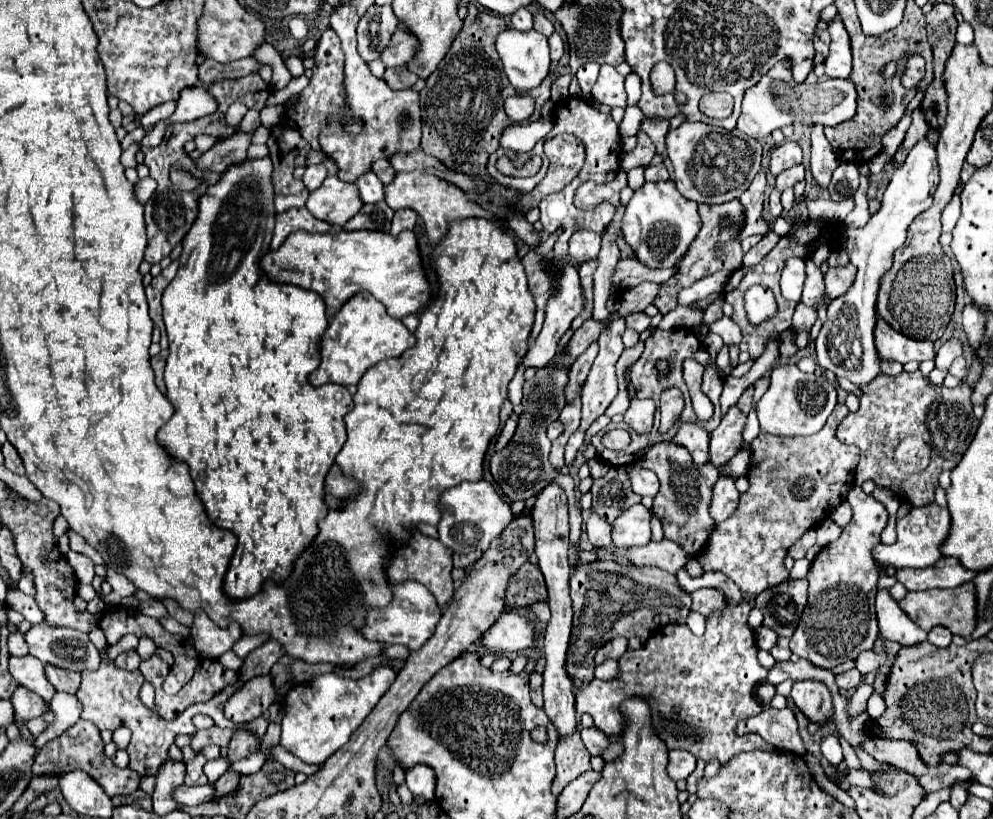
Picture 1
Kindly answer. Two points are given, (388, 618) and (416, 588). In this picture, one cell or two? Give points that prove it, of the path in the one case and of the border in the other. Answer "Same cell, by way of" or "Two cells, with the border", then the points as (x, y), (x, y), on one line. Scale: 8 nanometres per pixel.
Same cell, by way of (393, 608)

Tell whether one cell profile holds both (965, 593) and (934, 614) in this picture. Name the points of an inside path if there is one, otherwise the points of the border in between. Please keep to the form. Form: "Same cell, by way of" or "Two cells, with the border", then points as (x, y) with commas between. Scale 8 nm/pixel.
Same cell, by way of (950, 603)

